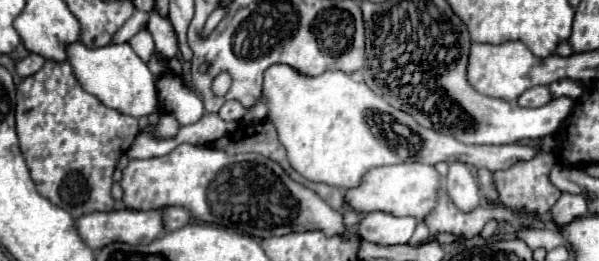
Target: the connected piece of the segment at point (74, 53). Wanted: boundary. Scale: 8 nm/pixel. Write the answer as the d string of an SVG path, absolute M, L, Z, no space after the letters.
M74 42L68 46L68 62L72 64L74 74L78 82L84 86L84 90L94 94L108 108L114 108L134 118L160 112L160 100L154 76L148 70L146 62L130 48L130 44L88 48L82 42Z

